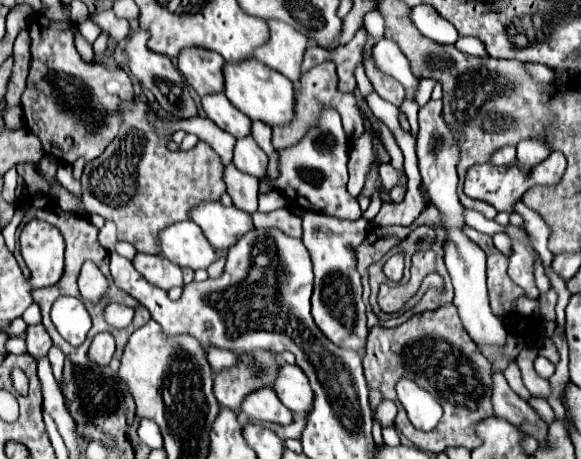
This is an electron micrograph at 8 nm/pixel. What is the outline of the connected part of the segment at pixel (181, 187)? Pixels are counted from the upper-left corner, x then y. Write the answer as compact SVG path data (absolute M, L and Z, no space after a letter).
M134 98L128 100L128 104L120 104L120 136L98 156L98 160L92 160L84 166L82 172L82 200L90 214L100 214L106 220L112 220L116 224L118 240L126 240L136 246L138 252L146 254L160 254L158 248L158 232L174 222L188 220L188 212L198 206L204 200L220 200L224 188L224 166L220 162L220 156L208 148L204 142L198 142L192 150L186 152L170 152L168 150L168 136L160 136L154 126L150 124L152 108Z

